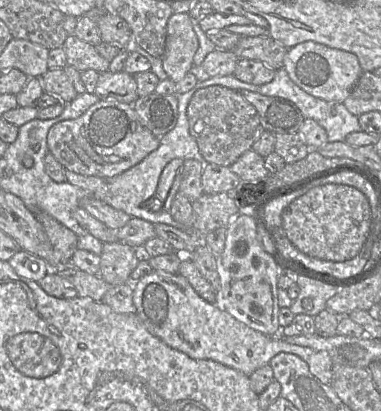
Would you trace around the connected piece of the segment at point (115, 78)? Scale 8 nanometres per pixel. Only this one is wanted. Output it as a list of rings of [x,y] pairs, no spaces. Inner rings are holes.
[[[107,71],[99,74],[95,94],[100,100],[116,100],[132,105],[139,97],[133,75],[125,71],[116,73]]]

